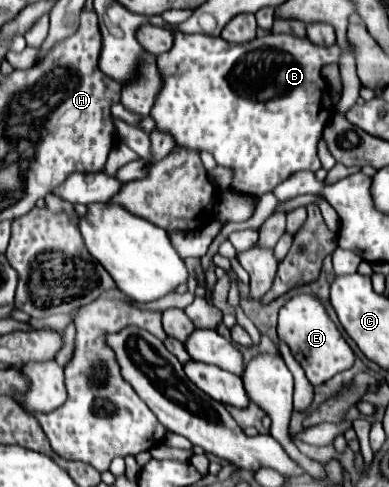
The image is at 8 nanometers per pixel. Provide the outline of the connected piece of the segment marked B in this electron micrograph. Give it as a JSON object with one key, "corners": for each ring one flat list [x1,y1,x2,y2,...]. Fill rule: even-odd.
{"corners":[[176,31,174,33,174,47,164,53,158,55,156,65,158,71,162,75,162,89,156,95,156,101,152,105,150,117,156,123,156,129,162,133,168,133,170,137,174,137,178,147,186,147,186,149,194,149,194,151,208,151,218,165,228,167,234,171,234,181,232,181,232,189,236,189,238,193,246,193,246,195,264,195,270,193,278,183,282,183,284,179,288,179,292,173,308,169,308,171,318,171,320,169,320,159,318,159,318,141,322,139,322,129,326,127,326,123,330,121,330,115,334,113,334,103,332,97,328,93,326,81,322,79,320,71,324,65,330,63,338,63,342,57,344,49,334,43,330,47,322,47,322,45,314,45,308,37,298,37,298,35,288,35,288,33,268,33,262,37,256,37,248,43,228,43,222,37,210,37,210,35,186,35]]}

